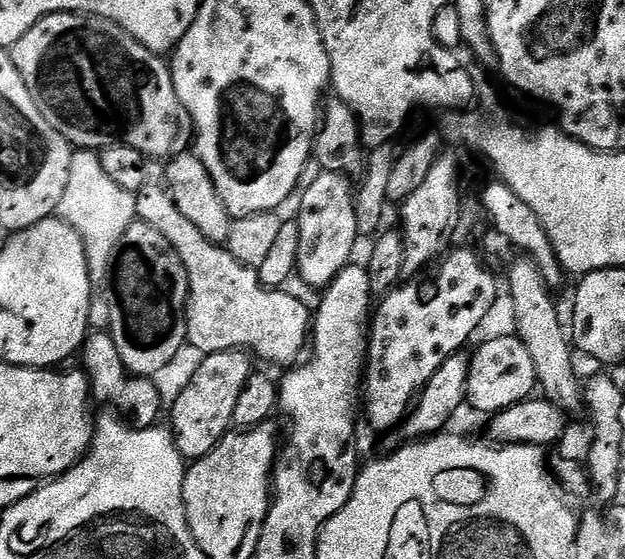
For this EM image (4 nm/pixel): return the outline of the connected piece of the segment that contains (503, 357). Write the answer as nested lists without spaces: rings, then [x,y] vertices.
[[[516,336],[488,341],[472,351],[465,385],[465,401],[470,407],[473,405],[479,413],[485,414],[484,416],[495,415],[500,410],[506,410],[525,401],[537,389],[535,360],[531,360],[531,352],[523,348]]]

